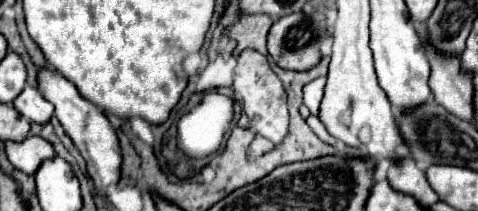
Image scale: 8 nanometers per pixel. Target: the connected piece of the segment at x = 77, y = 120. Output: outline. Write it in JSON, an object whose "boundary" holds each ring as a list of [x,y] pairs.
{"boundary":[[[38,68],[38,88],[42,92],[42,96],[54,104],[54,116],[60,120],[64,132],[72,138],[74,146],[78,148],[78,152],[82,154],[82,158],[88,164],[88,174],[94,182],[94,186],[104,194],[106,186],[112,182],[120,180],[120,162],[122,156],[118,154],[118,138],[116,132],[110,124],[110,120],[88,100],[84,100],[78,90],[74,88],[72,82],[68,82],[64,76],[60,76],[54,70],[46,70],[46,68]]]}

